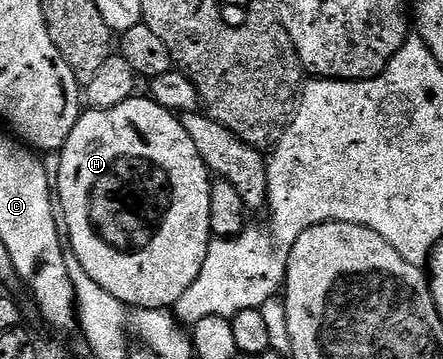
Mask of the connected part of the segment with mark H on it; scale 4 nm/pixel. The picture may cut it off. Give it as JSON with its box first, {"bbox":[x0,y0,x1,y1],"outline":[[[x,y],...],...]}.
{"bbox":[57,97,213,311],"outline":[[[133,97],[113,109],[96,111],[87,109],[82,112],[73,125],[73,133],[63,143],[62,151],[58,152],[59,179],[57,175],[57,207],[61,212],[61,223],[65,228],[65,239],[69,244],[70,254],[79,262],[79,271],[89,273],[105,293],[117,297],[128,308],[145,311],[162,311],[174,308],[175,303],[197,281],[197,273],[201,273],[201,265],[205,265],[205,253],[209,249],[213,238],[209,225],[209,193],[213,176],[208,171],[205,161],[201,161],[201,153],[197,153],[197,145],[193,145],[193,137],[185,133],[182,118],[174,111],[167,111],[157,105],[150,97]]]}

